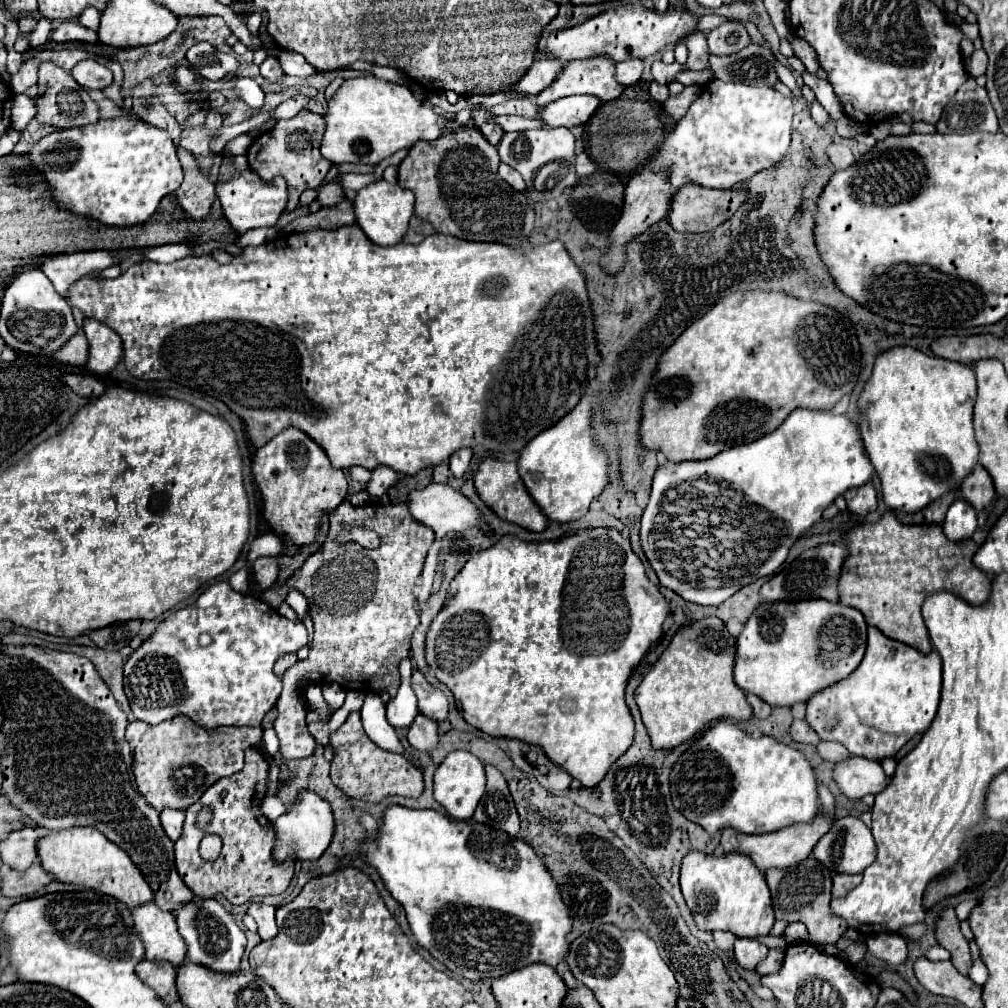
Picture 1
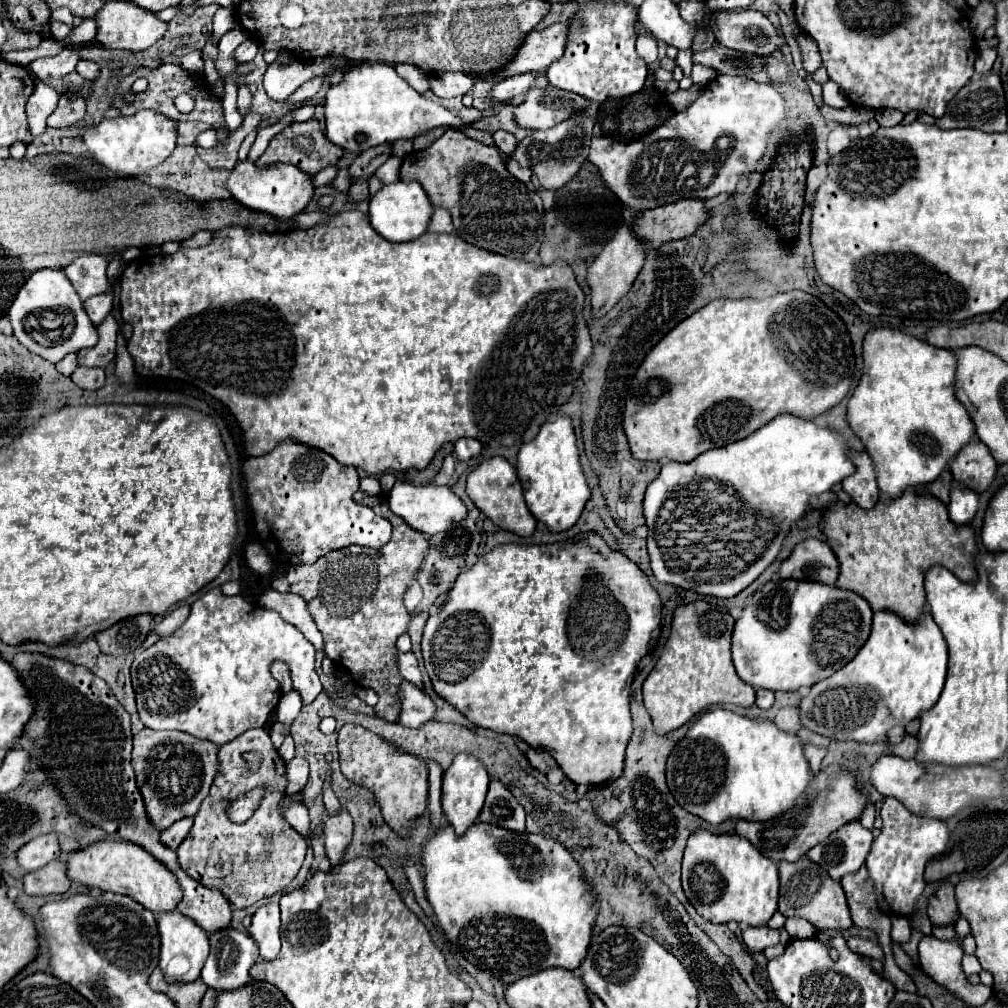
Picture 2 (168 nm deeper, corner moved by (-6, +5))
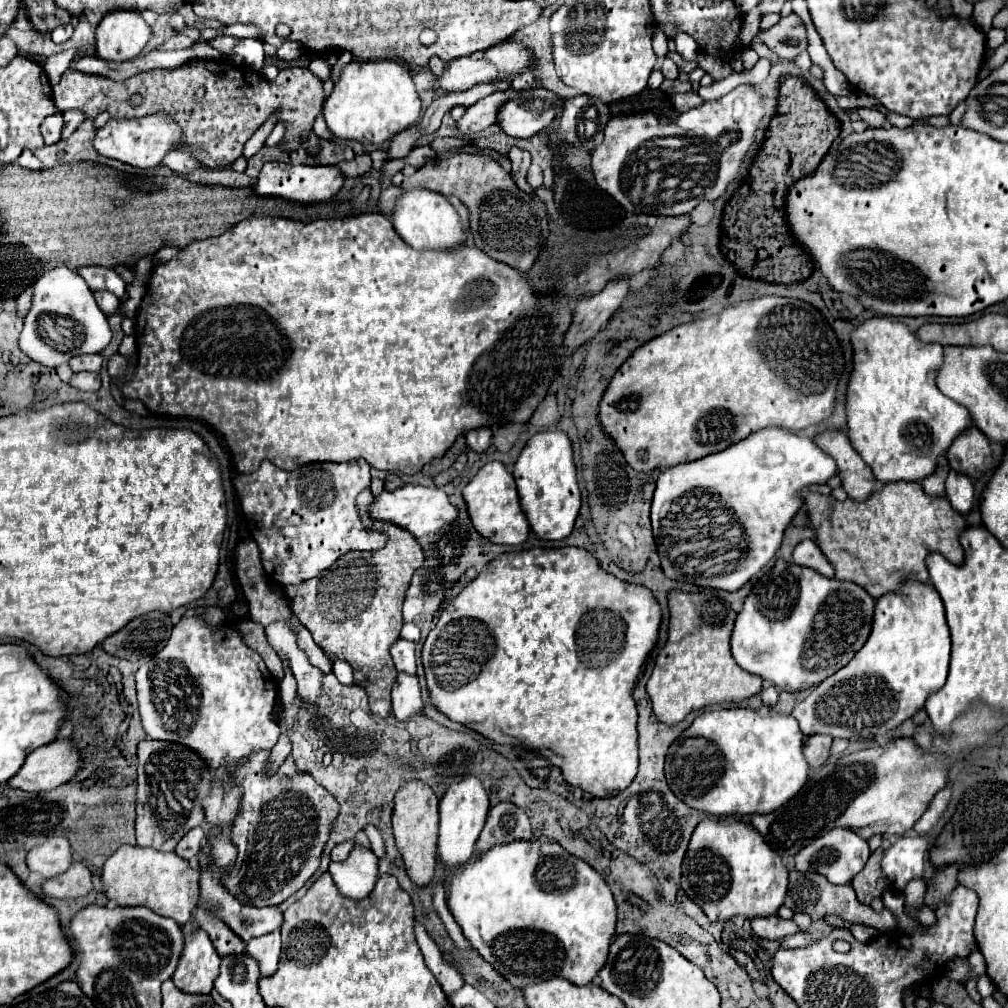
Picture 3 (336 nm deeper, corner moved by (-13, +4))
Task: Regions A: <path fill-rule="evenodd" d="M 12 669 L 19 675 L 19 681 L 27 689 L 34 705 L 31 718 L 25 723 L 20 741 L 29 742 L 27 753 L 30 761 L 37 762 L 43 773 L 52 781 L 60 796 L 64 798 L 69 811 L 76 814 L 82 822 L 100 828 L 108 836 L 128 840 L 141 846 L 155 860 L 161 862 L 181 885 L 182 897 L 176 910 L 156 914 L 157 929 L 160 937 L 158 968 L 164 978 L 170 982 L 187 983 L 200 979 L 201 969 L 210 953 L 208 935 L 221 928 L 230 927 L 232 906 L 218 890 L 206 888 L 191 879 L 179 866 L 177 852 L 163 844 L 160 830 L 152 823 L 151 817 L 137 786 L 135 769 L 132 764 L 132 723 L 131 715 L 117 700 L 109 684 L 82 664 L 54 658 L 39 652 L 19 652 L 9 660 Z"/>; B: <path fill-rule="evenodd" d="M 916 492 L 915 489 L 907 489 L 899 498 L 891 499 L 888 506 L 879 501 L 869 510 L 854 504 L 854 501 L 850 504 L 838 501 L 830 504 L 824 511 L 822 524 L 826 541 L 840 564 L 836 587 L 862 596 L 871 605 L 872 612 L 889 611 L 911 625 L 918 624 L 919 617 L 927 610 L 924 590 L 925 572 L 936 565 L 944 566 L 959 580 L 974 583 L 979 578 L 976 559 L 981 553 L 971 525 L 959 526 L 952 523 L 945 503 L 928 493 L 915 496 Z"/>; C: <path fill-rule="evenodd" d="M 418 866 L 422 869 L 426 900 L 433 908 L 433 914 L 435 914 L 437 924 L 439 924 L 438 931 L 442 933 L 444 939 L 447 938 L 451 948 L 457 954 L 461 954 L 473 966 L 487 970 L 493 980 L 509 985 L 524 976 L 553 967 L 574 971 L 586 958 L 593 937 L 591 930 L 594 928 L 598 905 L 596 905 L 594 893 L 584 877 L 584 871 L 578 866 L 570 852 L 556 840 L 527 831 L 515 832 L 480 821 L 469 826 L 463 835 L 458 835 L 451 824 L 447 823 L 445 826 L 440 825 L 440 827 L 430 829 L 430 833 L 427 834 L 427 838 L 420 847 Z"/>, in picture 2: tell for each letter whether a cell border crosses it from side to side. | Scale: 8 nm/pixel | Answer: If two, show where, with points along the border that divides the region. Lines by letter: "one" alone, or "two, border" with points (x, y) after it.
A: two, border (176, 910), (190, 917), (208, 934)
B: one
C: one

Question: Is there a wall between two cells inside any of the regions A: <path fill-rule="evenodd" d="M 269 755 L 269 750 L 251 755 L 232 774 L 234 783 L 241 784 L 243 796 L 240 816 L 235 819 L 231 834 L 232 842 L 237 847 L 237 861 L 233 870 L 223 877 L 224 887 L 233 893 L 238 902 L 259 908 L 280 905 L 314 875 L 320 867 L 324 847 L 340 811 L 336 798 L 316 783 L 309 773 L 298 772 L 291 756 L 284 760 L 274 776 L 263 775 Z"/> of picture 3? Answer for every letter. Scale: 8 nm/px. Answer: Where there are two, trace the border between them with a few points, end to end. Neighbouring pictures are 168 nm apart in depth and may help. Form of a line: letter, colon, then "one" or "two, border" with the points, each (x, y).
A: one

